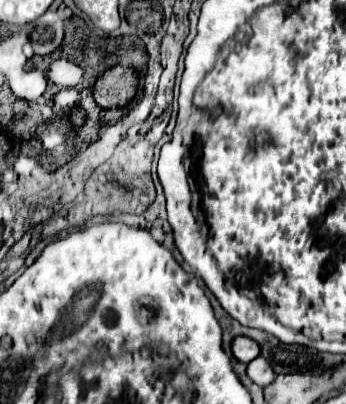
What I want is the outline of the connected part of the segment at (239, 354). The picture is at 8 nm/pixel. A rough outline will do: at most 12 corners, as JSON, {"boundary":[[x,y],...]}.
{"boundary":[[238,336],[232,354],[240,362],[260,356],[260,346],[252,338]]}

